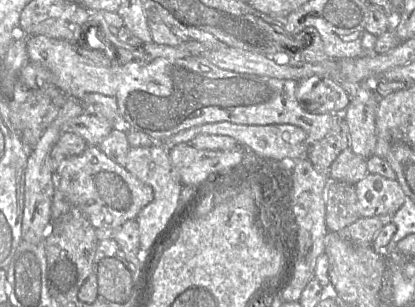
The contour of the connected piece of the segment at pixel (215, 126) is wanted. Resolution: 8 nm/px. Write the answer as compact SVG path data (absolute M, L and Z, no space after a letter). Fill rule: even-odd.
M230 122L209 123L179 132L159 143L173 147L180 143L189 143L193 138L201 134L230 136L237 140L238 144L245 146L253 156L265 158L276 162L276 164L282 164L290 170L291 163L303 158L308 149L306 132L302 128L291 124L242 125Z

